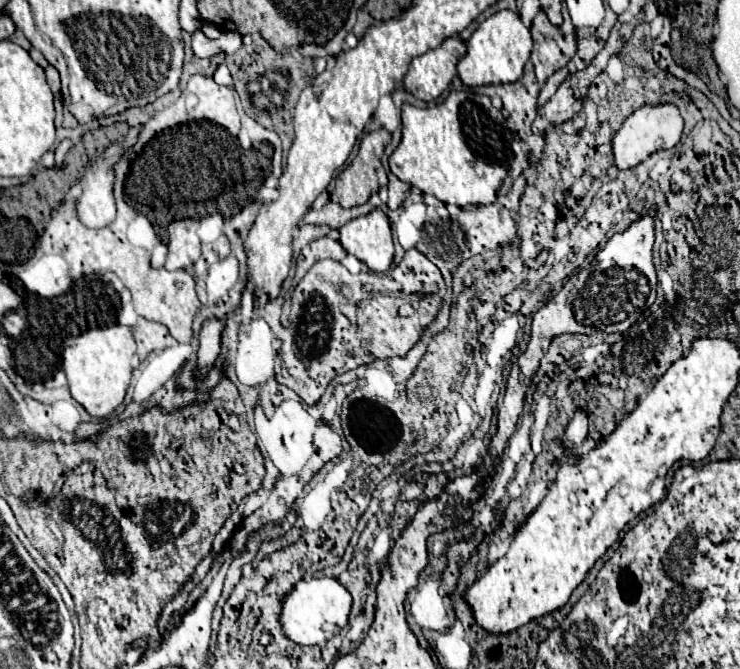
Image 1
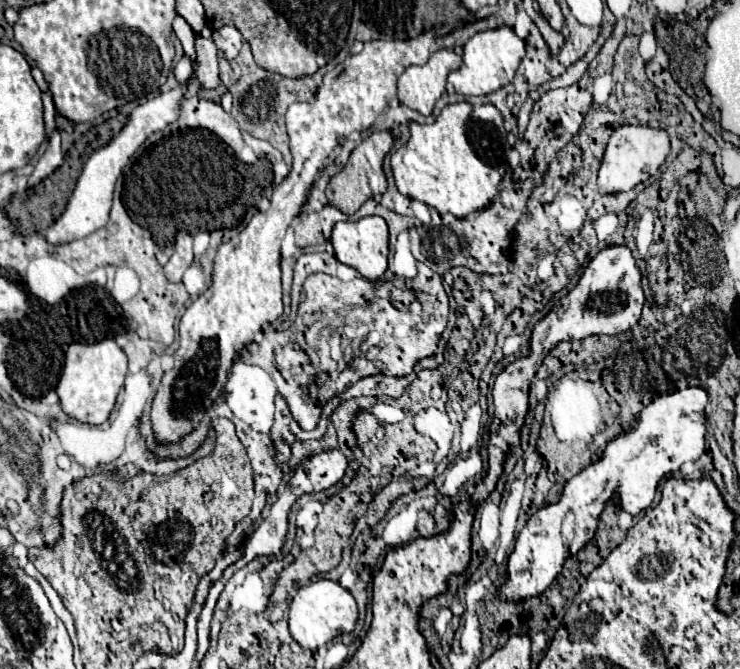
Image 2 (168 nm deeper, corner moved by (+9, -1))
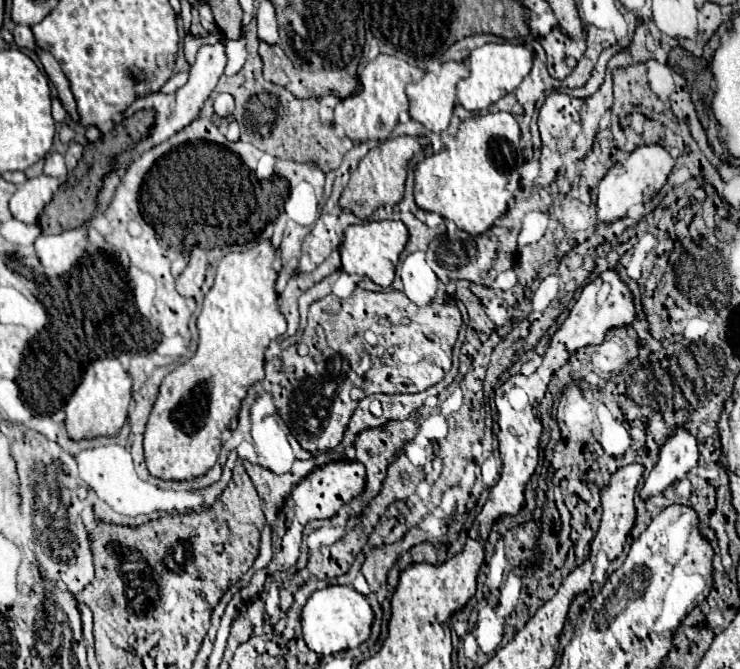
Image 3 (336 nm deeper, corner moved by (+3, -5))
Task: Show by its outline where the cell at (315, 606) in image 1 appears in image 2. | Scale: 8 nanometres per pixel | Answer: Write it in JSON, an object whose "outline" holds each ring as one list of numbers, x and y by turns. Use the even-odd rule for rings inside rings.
{"outline":[[320,579,312,585,300,587,298,593,294,595,292,603,290,603,290,633,294,637,294,641,304,647,304,649,318,649,320,645,328,643,330,639,342,635,342,633,350,633,356,625,358,619,358,609,356,609,356,601,350,595,348,589,340,587,336,581,328,581,328,579]]}

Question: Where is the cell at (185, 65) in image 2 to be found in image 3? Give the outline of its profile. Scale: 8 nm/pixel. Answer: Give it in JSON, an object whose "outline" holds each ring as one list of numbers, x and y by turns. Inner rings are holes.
{"outline":[[176,73,176,75,172,75,172,77,168,79,168,83,166,83,160,91,162,91,162,93,174,93,174,91,180,89,186,81,188,81,188,73]]}

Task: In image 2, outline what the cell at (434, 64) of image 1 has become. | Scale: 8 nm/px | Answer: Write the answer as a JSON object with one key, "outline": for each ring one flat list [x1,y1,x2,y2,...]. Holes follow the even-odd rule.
{"outline":[[438,49,424,65,410,65,398,79,398,99,410,109,430,115,434,103,446,91,446,77,458,69,462,57,452,49]]}

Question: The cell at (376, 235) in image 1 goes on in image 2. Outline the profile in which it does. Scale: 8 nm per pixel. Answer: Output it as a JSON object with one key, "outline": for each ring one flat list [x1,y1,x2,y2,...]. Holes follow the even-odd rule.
{"outline":[[362,217,358,221,342,221,336,223,330,237,334,245,334,255,340,263,354,267,362,277,376,281,386,271,388,257,388,225,382,217]]}

